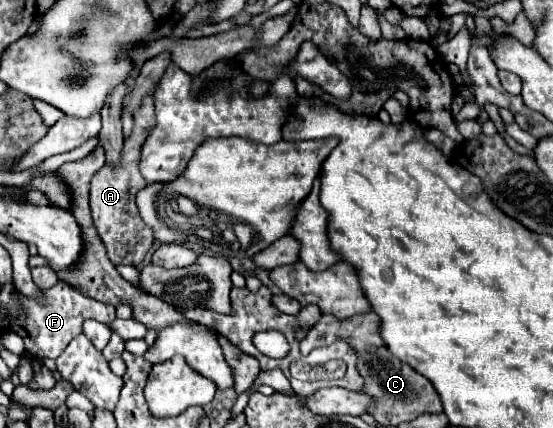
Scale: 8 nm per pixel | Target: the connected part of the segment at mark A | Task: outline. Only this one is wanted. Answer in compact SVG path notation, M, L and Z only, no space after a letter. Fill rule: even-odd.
M156 84L152 86L152 90L148 92L148 96L144 96L142 106L136 110L134 114L134 126L132 126L132 134L128 138L124 138L124 148L122 148L122 156L120 156L120 164L112 166L112 164L104 164L100 168L100 172L96 172L96 176L92 178L90 184L90 210L92 210L92 218L96 224L96 230L108 250L108 258L112 260L112 264L130 264L130 266L140 266L144 262L144 258L154 250L154 238L152 238L152 228L148 228L144 224L144 220L138 214L136 208L136 192L140 188L144 188L148 182L140 176L140 148L144 146L144 140L148 138L148 132L152 130L154 124L154 108L152 108L152 92L156 92Z

